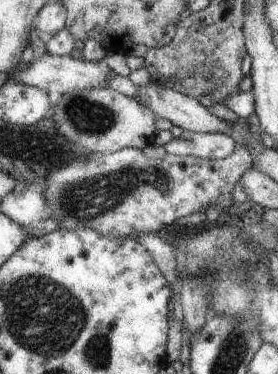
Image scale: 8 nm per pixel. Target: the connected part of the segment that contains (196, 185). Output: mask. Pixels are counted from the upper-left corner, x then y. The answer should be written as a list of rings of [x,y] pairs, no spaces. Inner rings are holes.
[[[244,138],[236,141],[236,152],[223,159],[196,158],[196,156],[182,156],[164,154],[164,158],[151,159],[140,149],[125,148],[112,154],[93,154],[94,158],[72,160],[66,166],[52,170],[46,178],[48,187],[44,198],[46,204],[52,208],[54,218],[58,220],[58,228],[64,230],[95,230],[98,234],[108,238],[126,238],[138,242],[139,233],[157,234],[165,227],[170,227],[178,218],[188,216],[194,212],[205,213],[212,204],[220,204],[222,208],[232,204],[232,190],[236,180],[241,180],[242,174],[253,166],[253,155],[250,154]]]

